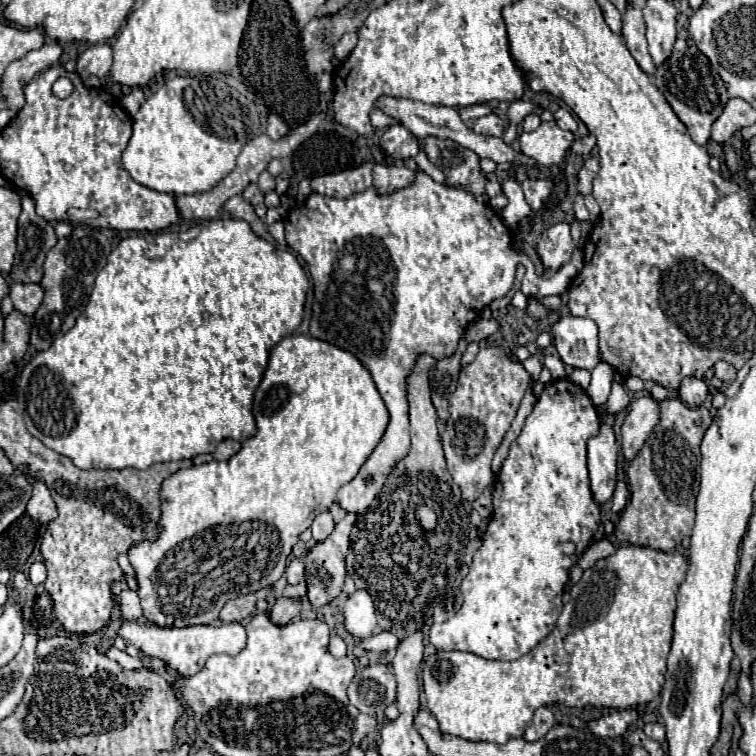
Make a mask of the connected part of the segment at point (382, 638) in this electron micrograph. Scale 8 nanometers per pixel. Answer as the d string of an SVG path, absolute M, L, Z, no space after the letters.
M380 632L376 636L360 640L358 646L362 650L366 650L366 652L370 652L370 650L374 650L374 652L386 652L386 650L392 650L392 648L398 646L398 638L394 634L390 634L390 632Z

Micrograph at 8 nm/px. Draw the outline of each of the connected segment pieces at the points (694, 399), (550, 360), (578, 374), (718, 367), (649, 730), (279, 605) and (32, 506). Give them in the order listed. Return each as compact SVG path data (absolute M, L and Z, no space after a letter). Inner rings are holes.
M688 376L688 378L682 380L678 394L680 394L682 402L686 402L690 406L700 406L700 404L704 404L704 400L708 396L708 386L706 386L704 380Z
M552 354L544 356L544 360L542 360L542 366L550 370L550 374L552 374L552 378L554 378L554 380L558 380L558 378L564 378L564 376L566 376L564 362L562 362L558 356L552 356Z
M574 368L572 370L572 374L568 376L574 384L578 384L580 388L588 388L588 384L590 384L590 372L586 372L586 370L578 370L578 368Z
M716 362L716 364L714 364L714 376L720 378L722 382L730 384L730 382L736 380L736 370L734 370L734 366L728 364L728 362Z
M650 722L650 724L646 724L646 726L644 726L644 732L646 732L646 736L648 736L650 740L656 740L656 742L660 742L660 744L666 742L666 730L664 730L664 726L662 726L660 722Z
M278 596L276 602L272 604L270 612L274 616L274 624L288 624L292 622L292 618L300 616L300 612L304 610L304 598L286 598L286 596Z
M26 476L26 478L34 488L32 498L28 502L28 514L40 524L48 524L52 518L56 518L56 504L54 504L52 496L48 494L48 488L42 482L36 482L30 476Z

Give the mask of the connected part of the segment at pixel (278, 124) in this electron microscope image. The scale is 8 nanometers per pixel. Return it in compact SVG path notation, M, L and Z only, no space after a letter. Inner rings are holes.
M268 114L268 126L266 126L266 134L270 136L270 138L280 138L280 136L284 136L288 132L288 126L286 126L286 122L278 116L278 114Z

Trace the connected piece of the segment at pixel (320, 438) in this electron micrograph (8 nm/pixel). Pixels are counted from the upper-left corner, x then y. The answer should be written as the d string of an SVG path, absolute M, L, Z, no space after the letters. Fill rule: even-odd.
M302 334L286 336L272 348L266 374L264 374L264 378L256 390L256 396L254 396L252 412L254 412L258 430L252 438L242 442L242 448L236 456L232 456L226 462L212 460L212 462L202 464L202 466L184 468L184 470L178 470L176 474L172 474L172 478L164 480L164 486L160 490L160 496L164 498L164 514L160 518L160 524L162 524L160 538L156 542L140 542L140 544L132 546L132 550L128 550L128 560L136 570L136 580L140 586L138 596L140 596L142 608L144 608L144 616L146 616L146 620L150 620L158 626L184 628L184 626L192 626L192 624L210 624L218 618L218 612L222 610L224 602L228 602L236 596L258 592L262 588L272 586L284 574L286 560L290 556L292 546L298 542L298 536L306 528L310 528L316 514L326 512L330 508L338 488L348 484L358 474L360 466L368 460L372 450L378 446L378 442L384 436L384 430L388 426L388 410L386 410L384 400L380 398L376 384L374 384L370 372L366 370L366 366L352 352L342 350L330 342L324 342L324 340L318 340L312 336L302 336Z

